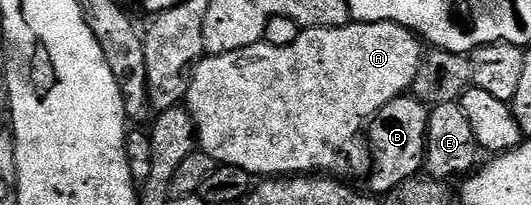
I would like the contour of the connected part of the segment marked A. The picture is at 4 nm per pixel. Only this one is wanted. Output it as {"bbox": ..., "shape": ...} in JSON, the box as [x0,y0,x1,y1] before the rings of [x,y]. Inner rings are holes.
{"bbox":[184,21,423,177],"shape":[[[351,21],[345,27],[307,27],[300,32],[302,35],[294,37],[290,43],[282,47],[276,47],[270,41],[256,43],[253,47],[235,49],[231,53],[222,55],[209,55],[202,58],[192,68],[189,80],[189,92],[185,94],[184,106],[193,118],[193,124],[197,130],[197,143],[200,150],[206,151],[218,165],[239,165],[239,169],[247,169],[254,177],[297,177],[302,173],[332,173],[337,177],[345,177],[345,174],[353,167],[353,159],[345,146],[364,132],[367,121],[383,109],[392,99],[398,99],[412,88],[416,74],[423,62],[423,43],[414,32],[400,27],[398,23],[358,23]]]}

